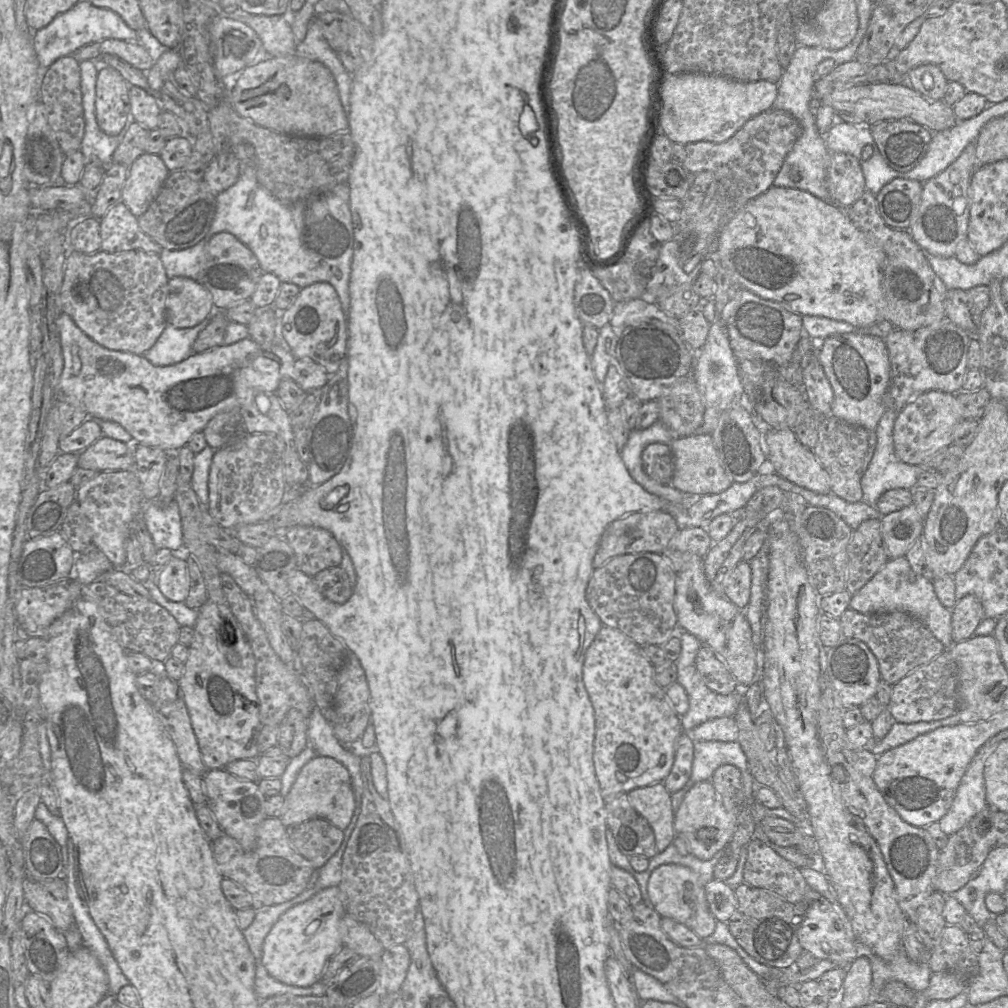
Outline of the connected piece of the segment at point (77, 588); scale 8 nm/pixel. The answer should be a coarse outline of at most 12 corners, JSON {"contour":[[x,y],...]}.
{"contour":[[70,577],[23,588],[17,622],[47,640],[49,626],[82,595]]}

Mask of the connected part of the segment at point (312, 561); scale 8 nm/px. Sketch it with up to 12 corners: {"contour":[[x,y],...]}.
{"contour":[[323,528],[278,533],[297,569],[312,578],[342,561],[340,543]]}

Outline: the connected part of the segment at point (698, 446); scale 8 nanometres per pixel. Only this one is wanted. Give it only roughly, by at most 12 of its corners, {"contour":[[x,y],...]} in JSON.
{"contour":[[711,434],[675,437],[671,485],[692,495],[733,483]]}

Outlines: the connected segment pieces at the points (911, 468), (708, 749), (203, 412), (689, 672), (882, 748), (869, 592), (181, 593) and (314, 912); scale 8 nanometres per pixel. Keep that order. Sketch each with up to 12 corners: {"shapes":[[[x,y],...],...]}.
{"shapes":[[[887,408],[861,478],[863,501],[875,506],[895,488],[914,489],[922,468],[901,461]],[[695,741],[692,773],[671,793],[674,813],[686,793],[732,764],[751,774],[738,741]],[[61,313],[57,402],[177,453],[218,413],[330,375],[247,337],[169,366]],[[679,631],[677,682],[689,699],[681,717],[691,731],[710,719],[734,717],[748,686],[728,695],[709,689],[696,668],[702,642]],[[958,713],[935,721],[895,722],[870,750],[879,756],[917,736],[961,723]],[[890,559],[850,601],[862,614],[905,612],[950,648],[952,612],[932,579]],[[185,550],[159,573],[161,593],[174,602],[189,595]],[[338,886],[288,909],[263,941],[277,981],[321,981],[343,946]]]}

